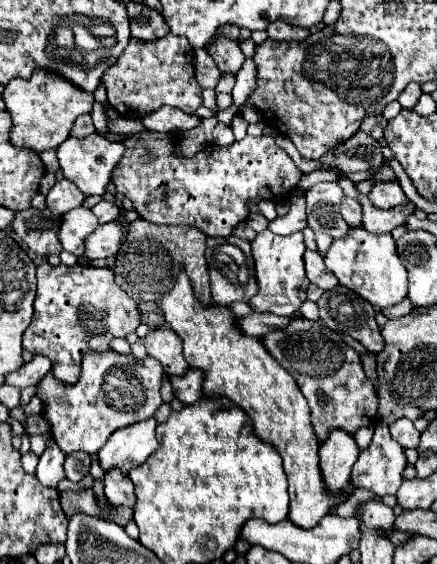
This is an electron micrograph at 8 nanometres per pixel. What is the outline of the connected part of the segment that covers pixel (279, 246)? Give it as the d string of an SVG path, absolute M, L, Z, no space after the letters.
M263 230L257 234L251 246L253 246L253 262L255 262L255 276L259 290L253 296L253 300L249 300L249 306L255 312L291 316L307 300L305 290L309 286L309 280L303 268L303 252L305 252L303 234L295 232L291 236L275 236L273 232Z

